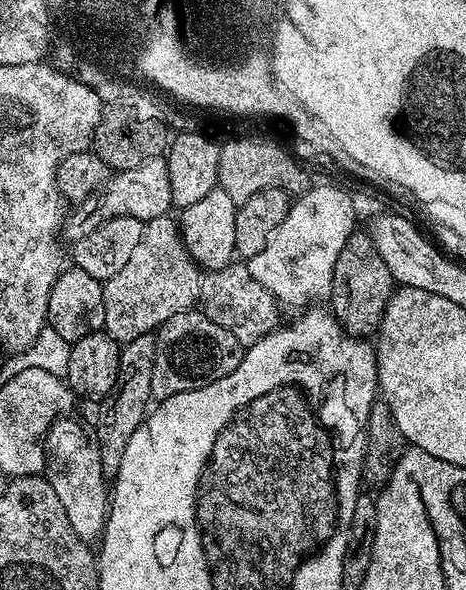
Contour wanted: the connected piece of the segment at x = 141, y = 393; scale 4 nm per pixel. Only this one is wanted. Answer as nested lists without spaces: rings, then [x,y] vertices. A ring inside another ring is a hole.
[[[154,334],[142,335],[122,344],[117,365],[117,381],[113,389],[101,400],[103,408],[93,422],[93,434],[101,449],[101,469],[104,480],[114,480],[121,469],[121,457],[125,457],[125,445],[129,445],[129,437],[149,414],[153,403],[151,382],[153,381],[153,361],[157,353]]]

